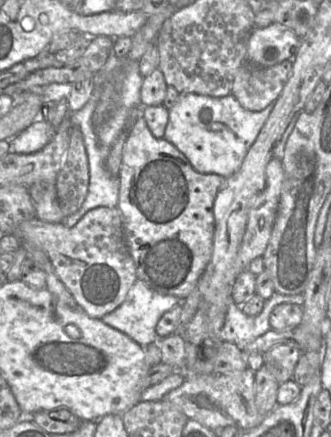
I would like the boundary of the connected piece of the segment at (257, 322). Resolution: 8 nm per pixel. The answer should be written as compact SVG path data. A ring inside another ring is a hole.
M274 292L268 300L264 301L260 314L254 317L247 316L242 312L240 306L231 302L219 333L220 340L232 343L242 350L245 345L271 330L269 315L277 305L282 303L303 306L303 294L289 296Z

